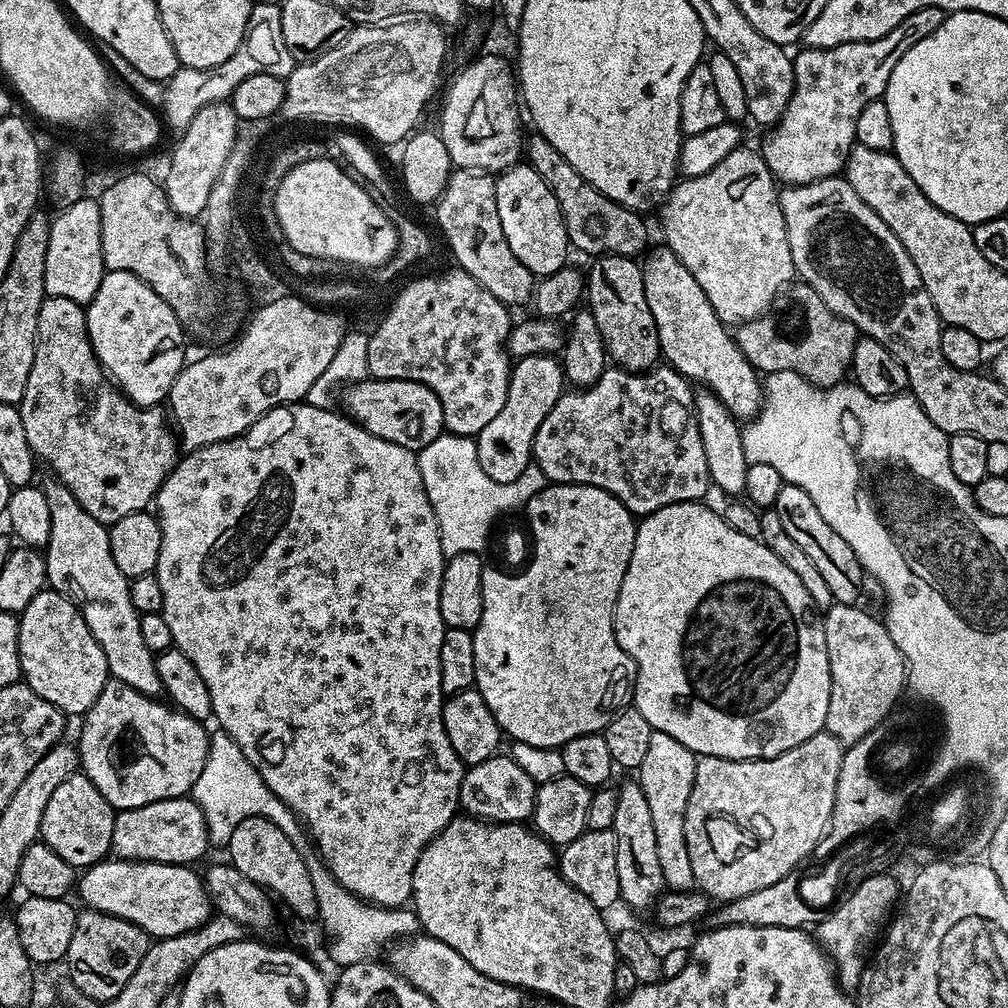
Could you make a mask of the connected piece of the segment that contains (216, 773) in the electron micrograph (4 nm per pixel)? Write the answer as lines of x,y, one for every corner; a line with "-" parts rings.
216,730
208,738
208,757
206,766
202,766
202,774
198,774
198,782
194,782
190,798
202,810
202,818
206,818
206,830
208,831
209,845
227,846
230,842
230,834
238,830
238,822
242,822
251,816
261,816
286,834
294,850
302,854
302,858
311,861
314,856
314,848
310,843
310,837
301,821
288,809
279,798
266,786
262,774
258,774
256,767
242,754
238,742
230,738
223,730

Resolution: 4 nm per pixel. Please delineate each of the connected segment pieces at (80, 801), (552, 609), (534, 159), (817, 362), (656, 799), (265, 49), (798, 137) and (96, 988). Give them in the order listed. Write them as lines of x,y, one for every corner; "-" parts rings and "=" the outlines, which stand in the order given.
77,774
66,778
54,794
50,794
50,802
46,802
46,814
42,814
42,826
39,839
54,850
54,854
66,858
73,868
83,870
100,863
111,853
114,838
114,822
116,812
102,798
102,794
90,782
90,778
=
553,484
541,488
526,505
526,515
536,524
536,564
520,576
520,580
508,580
508,576
496,576
496,572
482,570
482,618
472,632
474,642
474,674
477,692
486,698
486,706
490,706
490,714
498,722
501,733
505,737
512,736
515,742
526,742
530,746
561,749
570,738
578,738
582,734
603,733
604,728
613,718
617,710
623,709
633,699
636,687
636,663
622,650
618,638
614,634
614,610
618,590
622,586
622,578
626,574
626,566
630,566
630,554
634,550
637,517
614,494
605,488
595,488
589,484
=
532,134
526,140
526,160
534,171
550,186
554,198
558,198
558,206
562,210
562,218
566,226
569,245
580,252
589,252
589,257
598,256
630,256
639,257
649,247
648,228
644,225
645,217
639,212
630,210
602,194
546,138
=
793,282
776,297
767,312
739,325
734,337
758,373
793,372
815,388
832,388
849,375
858,333
854,322
834,314
818,298
818,290
803,282
=
653,731
646,759
638,769
638,783
646,794
654,821
654,839
658,841
658,863
662,866
662,878
674,892
687,892
696,882
690,866
690,850
686,850
686,802
690,802
690,790
694,790
697,759
696,753
682,746
678,738
=
253,3
252,13
248,19
248,29
234,54
226,58
217,68
185,68
181,66
164,84
164,103
162,120
167,131
182,134
186,126
202,110
202,106
223,104
231,97
232,92
250,74
274,74
288,77
297,65
296,59
286,50
286,38
282,38
282,14
280,4
=
926,6
922,10
914,10
910,18
902,18
890,34
882,38
874,38
870,42
846,42
833,48
801,47
800,53
795,53
794,90
782,118
771,129
772,132
764,140
762,155
766,166
772,171
773,177
783,185
813,184
831,176
840,176
845,171
848,156
857,147
856,129
858,116
870,102
881,99
890,82
890,74
894,74
894,66
902,59
902,54
910,50
910,46
918,46
922,38
934,34
938,26
942,26
946,13
941,8
=
84,910
76,917
74,938
70,938
66,965
71,987
91,1000
103,1002
114,998
126,982
130,982
134,970
148,950
150,937
134,922
126,922
105,912

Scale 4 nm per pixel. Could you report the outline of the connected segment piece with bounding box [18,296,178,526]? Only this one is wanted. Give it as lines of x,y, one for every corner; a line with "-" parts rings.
48,296
42,302
34,366
30,366
26,394
18,407
30,450
56,471
53,472
55,479
61,480
70,494
78,498
82,510
106,526
118,522
118,518
126,518
126,514
145,511
155,501
162,482
176,467
178,440
166,423
165,409
138,406
116,387
92,349
85,309
78,302
70,302
70,298

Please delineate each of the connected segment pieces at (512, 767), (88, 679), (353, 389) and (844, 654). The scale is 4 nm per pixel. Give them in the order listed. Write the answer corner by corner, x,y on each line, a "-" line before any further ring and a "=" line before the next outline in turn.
497,754
486,758
486,762
478,762
465,767
462,786
460,787
460,808
469,816
477,820
491,820
497,824
518,824
528,822
532,819
532,803
536,800
536,789
538,785
518,762
510,754
=
45,590
34,594
30,606
26,606
19,617
18,654
23,683
60,712
69,717
83,717
88,708
94,706
98,694
102,694
102,686
110,679
110,673
106,654
102,654
102,646
94,642
94,634
90,634
80,609
62,593
=
367,378
349,383
343,390
343,411
357,424
370,430
370,434
386,438
386,442
394,442
419,453
420,449
430,446
430,442
434,442
434,438
438,438
445,431
442,402
438,402
438,394
434,394
434,390
424,384
413,380
=
833,603
822,616
826,654
830,662
830,706
826,706
824,731
838,738
845,746
875,732
876,727
897,707
896,699
899,698
900,691
905,691
906,688
906,661
903,654
898,650
894,638
890,638
883,619
876,617
875,620
862,609
855,604

